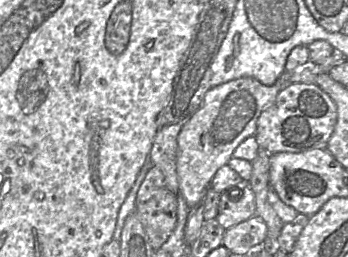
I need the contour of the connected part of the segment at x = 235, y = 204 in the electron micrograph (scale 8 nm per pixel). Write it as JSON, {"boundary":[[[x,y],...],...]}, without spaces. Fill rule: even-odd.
{"boundary":[[[249,185],[242,189],[231,188],[220,194],[216,220],[225,230],[255,215],[255,197]],[[240,191],[242,191],[242,197],[239,197]]]}

